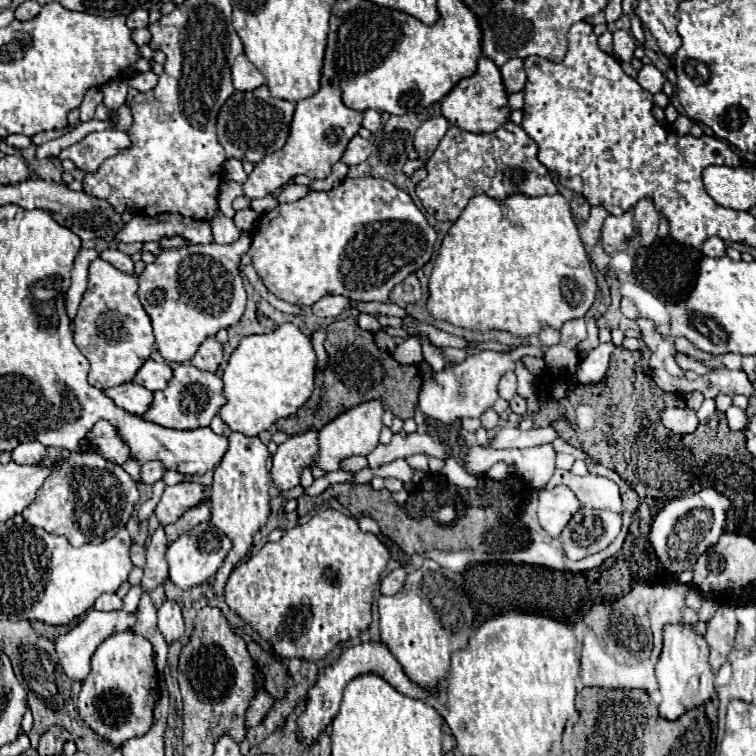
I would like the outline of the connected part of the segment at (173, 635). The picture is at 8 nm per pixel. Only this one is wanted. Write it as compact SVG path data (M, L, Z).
M168 599L158 609L158 629L164 635L168 645L184 637L186 627L184 627L184 619L182 619L182 613L180 613L180 607L176 605L176 601Z

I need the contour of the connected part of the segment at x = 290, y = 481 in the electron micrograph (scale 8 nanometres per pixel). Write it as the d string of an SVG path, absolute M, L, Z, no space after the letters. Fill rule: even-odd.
M310 429L302 435L288 437L286 443L278 445L272 461L272 479L276 487L286 493L300 485L300 469L312 463L312 457L318 453L318 431Z

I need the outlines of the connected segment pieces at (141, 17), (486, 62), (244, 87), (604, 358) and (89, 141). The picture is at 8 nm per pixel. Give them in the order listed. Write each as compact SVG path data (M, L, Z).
M136 9L126 17L126 25L130 29L138 29L138 27L148 27L148 11L144 9Z
M480 57L478 59L478 69L474 75L460 79L452 91L442 99L442 115L452 123L458 125L464 131L474 131L474 133L492 133L496 131L502 123L508 121L510 117L510 107L508 107L508 93L504 91L502 85L502 75L500 69L494 65L492 59Z
M238 55L232 65L232 81L238 91L252 91L264 83L264 75L248 61L246 55Z
M612 341L600 343L576 367L570 369L570 375L580 383L598 383L608 369L608 359L610 359L610 353L614 351L614 347L616 345Z
M104 129L88 133L82 141L70 145L60 153L60 159L70 159L84 173L96 173L100 163L130 147L128 133L116 129Z

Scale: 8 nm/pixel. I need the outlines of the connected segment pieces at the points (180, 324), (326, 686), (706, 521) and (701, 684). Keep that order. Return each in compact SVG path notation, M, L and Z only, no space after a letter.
M242 233L232 245L186 245L162 251L138 277L138 297L152 319L158 353L166 361L190 361L198 345L222 327L236 325L246 307L246 291L240 277L240 255L250 247L250 235Z
M372 641L372 643L360 643L360 645L356 645L356 647L346 649L346 651L340 655L338 663L334 663L332 667L322 669L320 675L318 675L318 679L316 679L316 683L310 687L310 691L308 691L308 701L306 701L306 709L304 709L304 713L300 715L300 731L302 731L302 737L304 737L306 741L314 741L314 739L318 737L318 733L324 731L324 729L332 723L334 715L338 713L344 687L346 687L354 677L364 675L364 673L376 673L376 675L380 675L380 677L386 679L396 691L402 691L402 695L412 697L412 699L428 699L428 697L438 695L438 689L424 689L424 687L416 685L414 681L410 681L408 675L406 675L404 669L402 669L402 665L396 661L396 657L390 653L390 649L388 649L384 643L376 643L376 641Z
M702 489L700 493L694 493L690 497L680 497L666 503L654 515L650 529L650 543L660 563L664 563L664 567L676 575L688 567L694 567L698 555L702 555L710 545L718 541L732 507L732 501L714 489Z
M684 621L666 623L662 629L662 653L656 663L656 677L660 683L660 715L664 719L678 719L684 711L706 703L714 691L714 673L708 665L708 643L694 625Z

